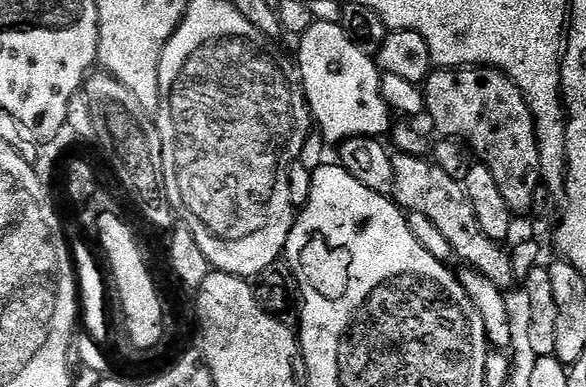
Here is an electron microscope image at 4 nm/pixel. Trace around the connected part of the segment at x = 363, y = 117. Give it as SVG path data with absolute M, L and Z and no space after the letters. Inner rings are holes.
M316 21L301 37L295 64L309 103L310 117L321 127L321 136L333 146L342 141L370 136L381 138L390 131L391 113L381 96L381 72L370 53L359 50L340 24Z

